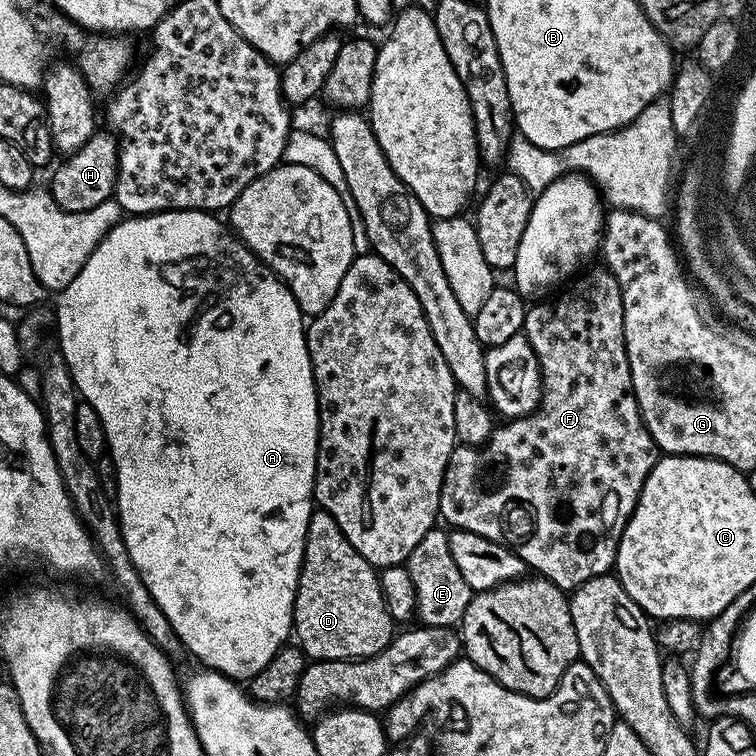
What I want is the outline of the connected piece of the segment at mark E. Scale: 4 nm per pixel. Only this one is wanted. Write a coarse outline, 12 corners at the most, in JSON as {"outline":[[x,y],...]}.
{"outline":[[434,526],[414,546],[416,616],[459,625],[474,595],[448,532]]}

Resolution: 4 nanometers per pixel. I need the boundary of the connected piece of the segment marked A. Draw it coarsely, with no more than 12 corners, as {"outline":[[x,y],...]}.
{"outline":[[219,215],[55,297],[122,538],[237,682],[294,632],[305,313]]}

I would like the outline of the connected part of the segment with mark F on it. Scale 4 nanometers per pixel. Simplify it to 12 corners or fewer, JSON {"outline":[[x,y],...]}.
{"outline":[[622,290],[525,311],[540,406],[450,454],[445,525],[565,590],[658,459]]}

